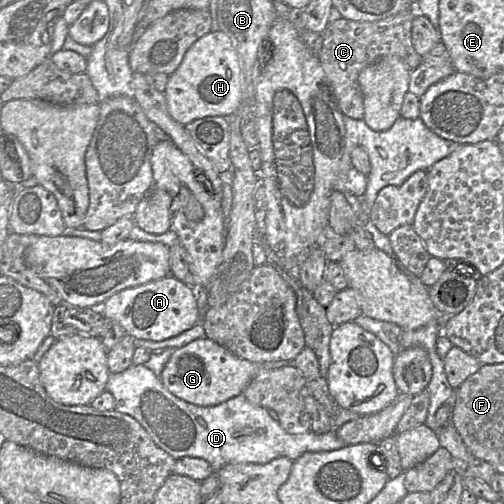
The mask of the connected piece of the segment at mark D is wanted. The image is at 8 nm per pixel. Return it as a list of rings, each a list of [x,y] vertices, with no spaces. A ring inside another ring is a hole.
[[[144,364],[131,365],[118,374],[110,373],[106,390],[115,398],[114,410],[133,417],[144,428],[152,441],[174,460],[183,457],[201,458],[211,466],[213,473],[228,464],[265,464],[278,457],[294,461],[307,452],[332,451],[346,446],[338,439],[334,429],[324,434],[316,434],[310,430],[303,434],[285,432],[279,422],[270,417],[267,409],[251,404],[243,394],[216,406],[201,407],[188,403],[171,394],[162,384],[160,377],[157,377]]]

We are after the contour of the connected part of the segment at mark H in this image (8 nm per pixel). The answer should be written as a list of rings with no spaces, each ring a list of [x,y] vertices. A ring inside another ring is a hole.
[[[218,30],[209,32],[194,42],[185,52],[177,69],[168,76],[164,96],[169,115],[183,126],[199,118],[228,117],[234,113],[241,105],[241,69],[231,39]]]

